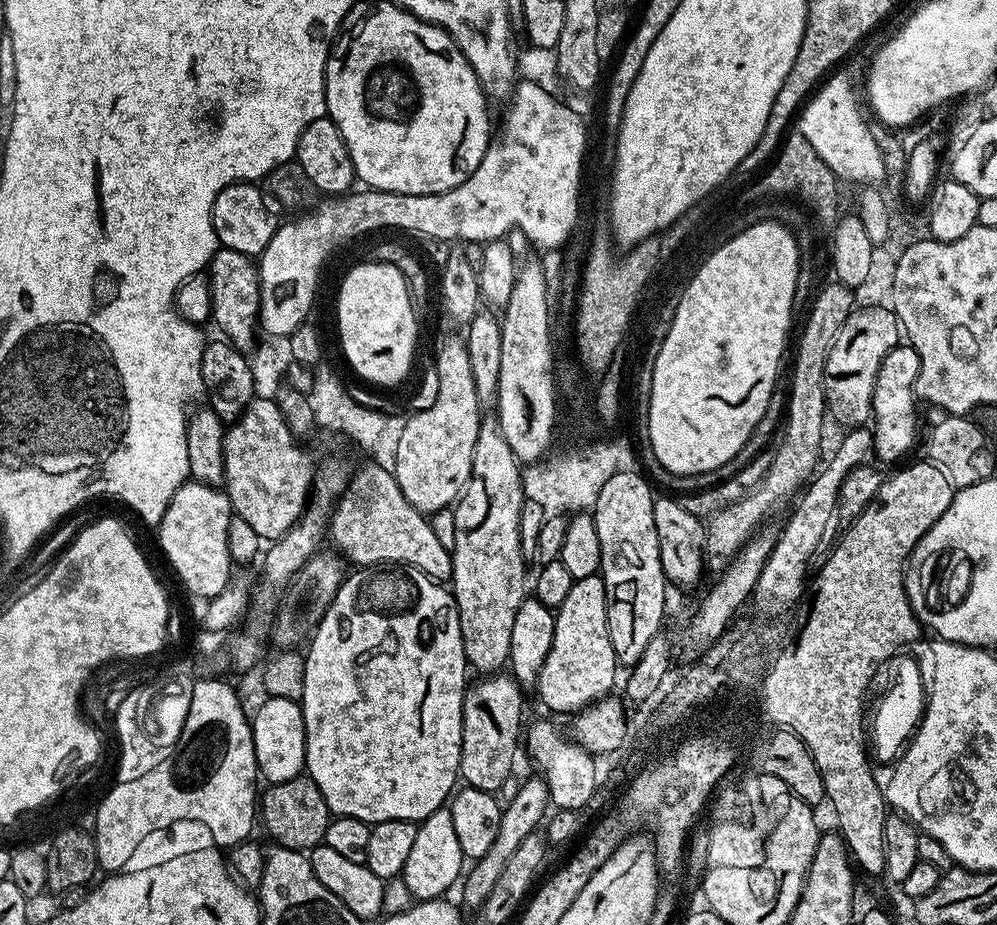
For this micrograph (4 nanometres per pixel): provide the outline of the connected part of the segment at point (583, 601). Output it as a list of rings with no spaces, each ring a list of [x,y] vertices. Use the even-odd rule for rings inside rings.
[[[597,574],[590,578],[582,578],[581,580],[573,580],[570,586],[570,594],[566,594],[566,602],[562,602],[560,608],[555,609],[556,625],[554,626],[553,642],[550,644],[550,652],[546,655],[546,660],[541,666],[541,672],[537,676],[537,682],[534,687],[535,694],[540,695],[540,700],[552,712],[572,712],[579,713],[581,710],[588,708],[599,700],[605,699],[609,695],[608,692],[612,688],[612,683],[616,680],[616,668],[618,669],[618,661],[614,654],[614,646],[610,646],[610,630],[608,629],[608,607],[606,606],[606,586],[604,585],[603,575]]]

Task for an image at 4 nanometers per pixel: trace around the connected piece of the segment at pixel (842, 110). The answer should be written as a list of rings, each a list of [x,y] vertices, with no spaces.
[[[835,76],[829,77],[805,103],[796,122],[797,131],[810,142],[837,179],[866,182],[868,186],[883,183],[885,163],[869,125],[862,118],[854,90],[846,77]]]

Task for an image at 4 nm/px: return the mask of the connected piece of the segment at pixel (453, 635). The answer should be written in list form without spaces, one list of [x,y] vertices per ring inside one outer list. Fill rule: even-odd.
[[[409,564],[360,566],[355,571],[353,576],[351,573],[340,583],[340,589],[330,602],[316,631],[312,633],[306,648],[304,657],[306,686],[302,701],[306,730],[306,758],[304,759],[306,772],[312,777],[318,790],[322,790],[322,798],[326,798],[326,806],[333,817],[358,818],[370,826],[387,820],[419,822],[437,812],[439,808],[445,807],[446,801],[453,795],[458,784],[462,746],[462,706],[466,691],[466,683],[464,684],[466,661],[456,602],[451,591],[443,583],[431,580],[429,576],[422,574],[422,570],[411,568]]]

